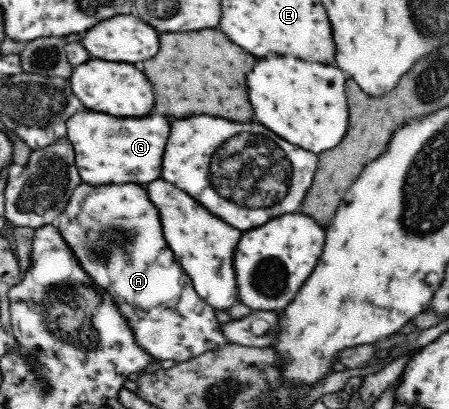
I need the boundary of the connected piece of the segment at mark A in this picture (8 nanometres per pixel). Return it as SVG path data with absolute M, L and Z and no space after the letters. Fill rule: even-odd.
M82 181L71 194L65 209L59 214L55 223L83 270L90 274L97 286L113 295L118 311L125 315L129 326L136 333L138 347L149 352L156 361L185 362L206 351L216 350L229 344L223 336L221 330L223 323L217 320L215 310L199 297L189 275L167 245L161 231L161 219L153 203L149 203L147 191L143 187L135 183L91 187ZM109 229L115 229L117 235L121 235L121 239L115 235L105 237L103 231Z

